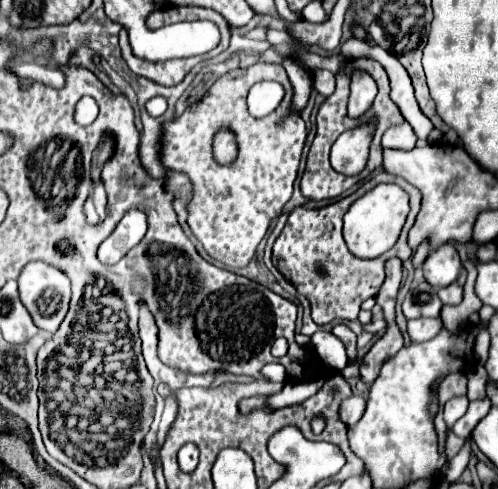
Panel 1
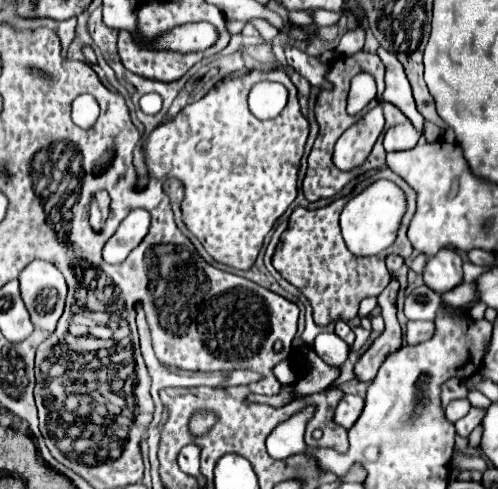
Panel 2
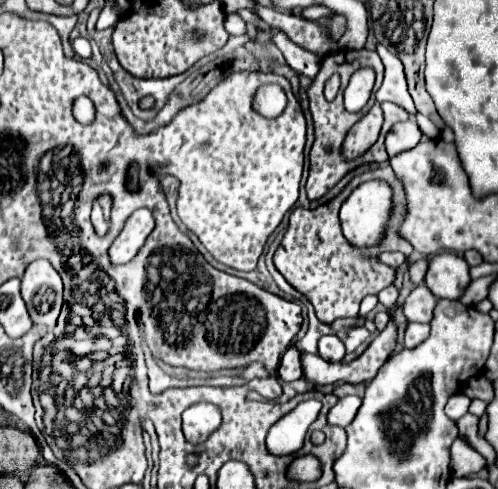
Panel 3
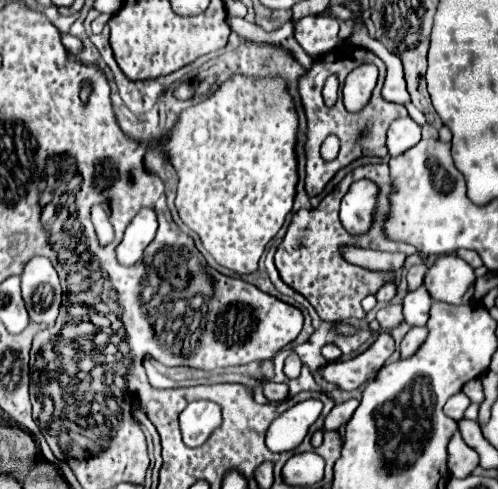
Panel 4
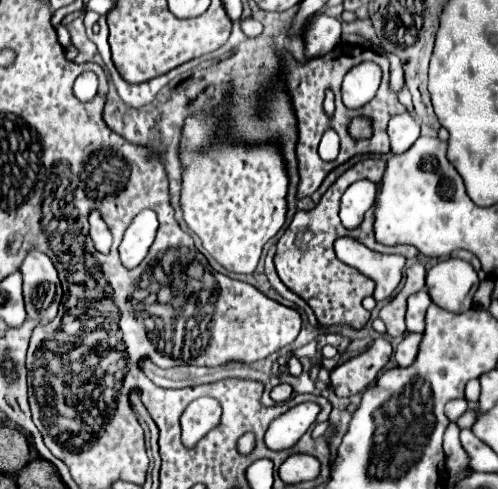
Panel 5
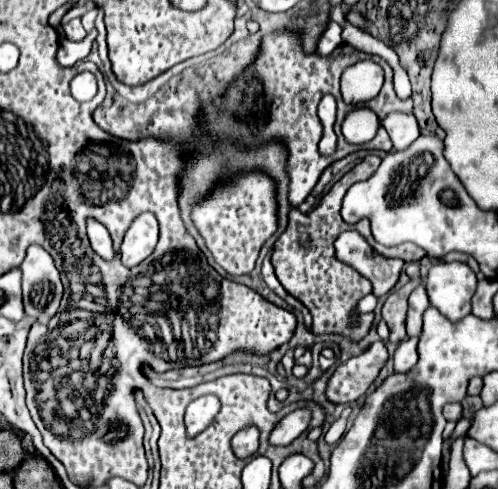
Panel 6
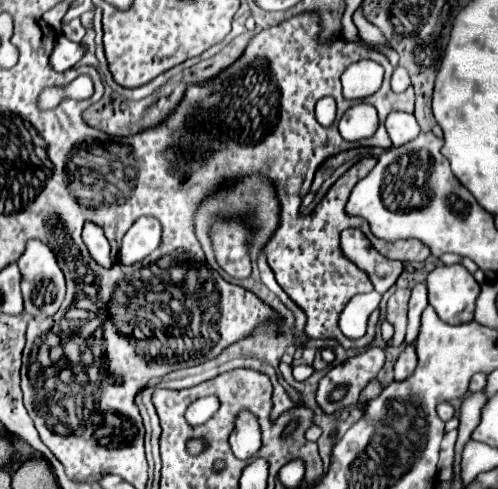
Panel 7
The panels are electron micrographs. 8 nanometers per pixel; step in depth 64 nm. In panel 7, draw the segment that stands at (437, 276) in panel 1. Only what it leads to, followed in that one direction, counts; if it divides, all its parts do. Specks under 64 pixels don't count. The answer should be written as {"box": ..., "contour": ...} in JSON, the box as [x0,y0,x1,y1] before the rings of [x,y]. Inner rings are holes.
{"box":[428,264,480,326],"contour":[[[460,264],[438,266],[428,274],[428,300],[436,314],[452,326],[474,320],[480,284]]]}

